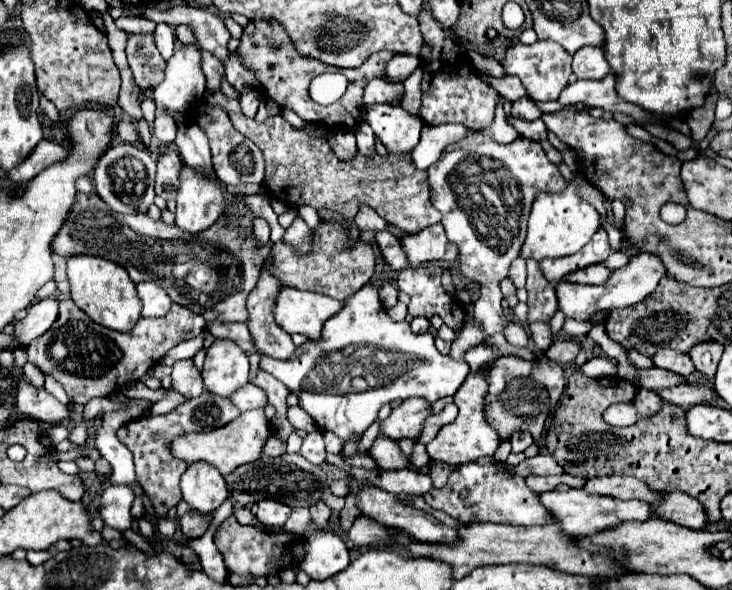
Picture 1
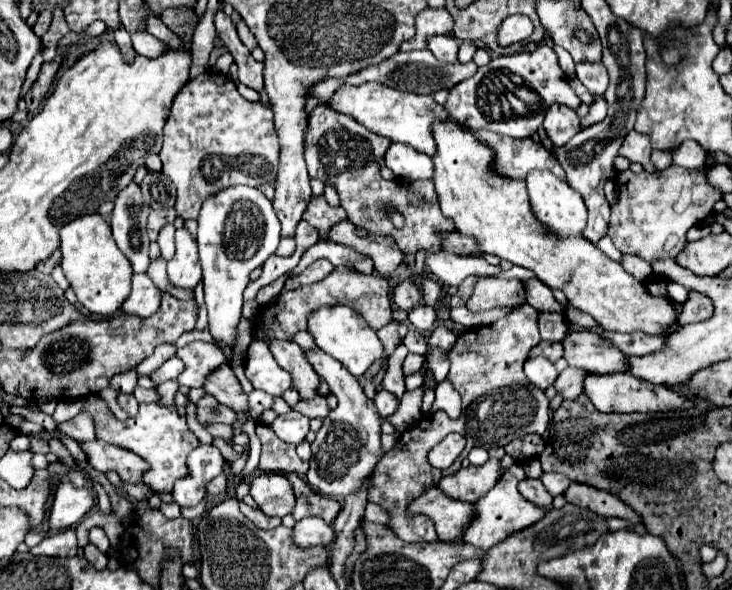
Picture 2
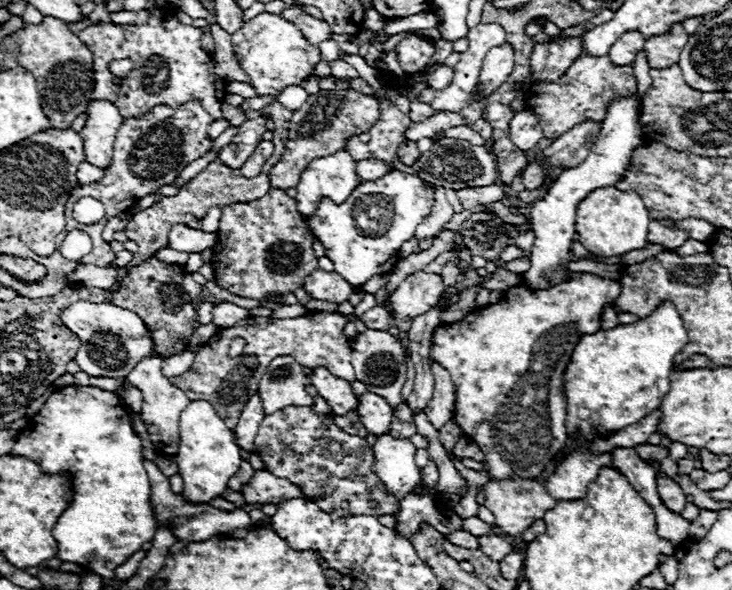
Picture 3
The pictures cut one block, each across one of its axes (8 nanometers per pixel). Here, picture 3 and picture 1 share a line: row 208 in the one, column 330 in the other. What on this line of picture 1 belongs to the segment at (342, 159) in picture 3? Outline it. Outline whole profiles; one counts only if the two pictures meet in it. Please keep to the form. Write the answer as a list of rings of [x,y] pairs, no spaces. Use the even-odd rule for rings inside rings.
[[[282,286],[274,300],[274,318],[288,334],[304,334],[310,340],[318,340],[324,322],[342,306],[344,302],[330,300],[330,296]]]

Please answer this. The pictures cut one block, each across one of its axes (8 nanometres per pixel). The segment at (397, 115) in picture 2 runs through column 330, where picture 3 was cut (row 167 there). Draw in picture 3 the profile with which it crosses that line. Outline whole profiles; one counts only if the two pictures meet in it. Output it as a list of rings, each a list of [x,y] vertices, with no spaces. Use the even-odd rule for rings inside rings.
[[[90,100],[86,114],[86,126],[80,130],[86,162],[104,170],[112,162],[112,148],[116,132],[122,126],[122,114],[106,100]]]

